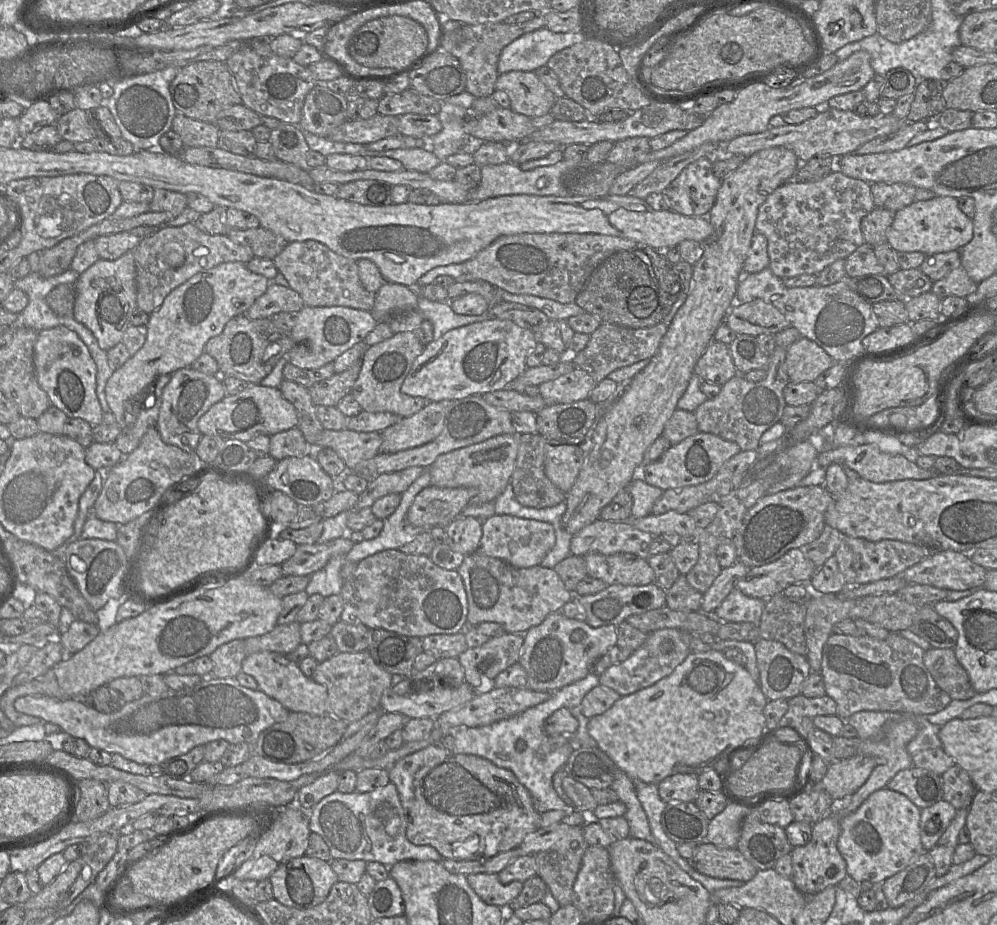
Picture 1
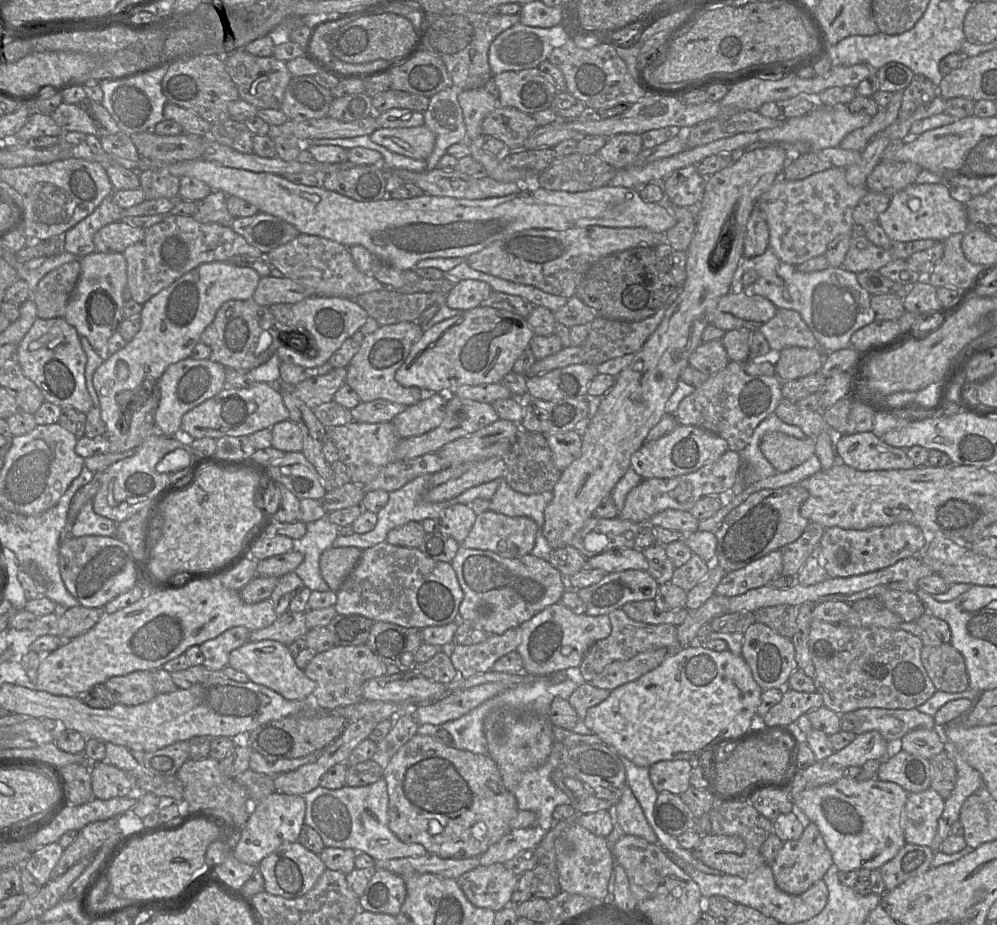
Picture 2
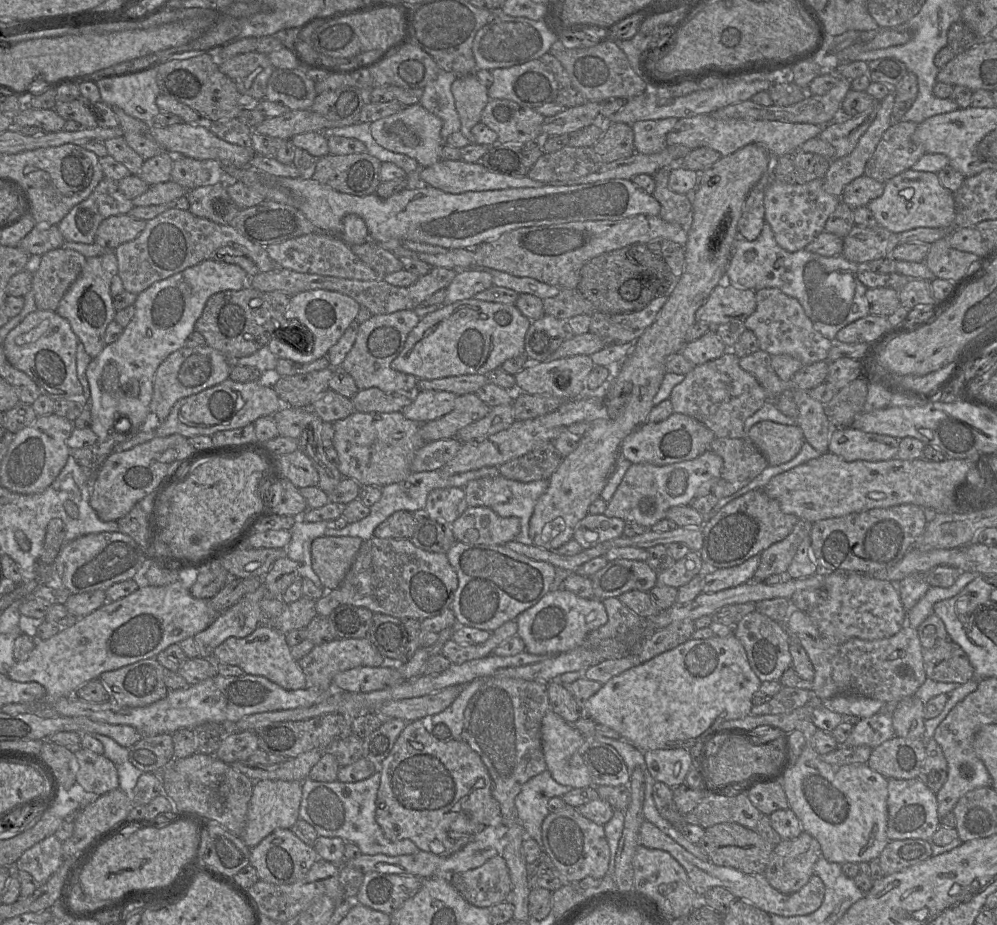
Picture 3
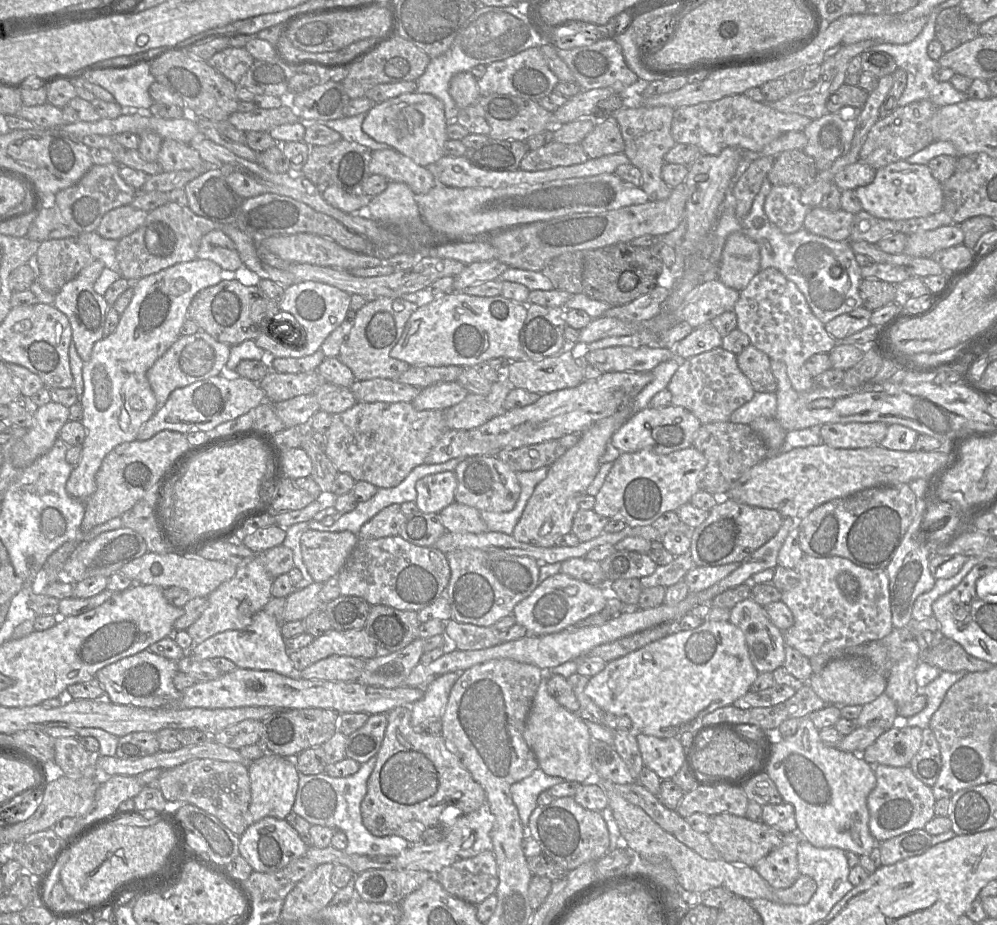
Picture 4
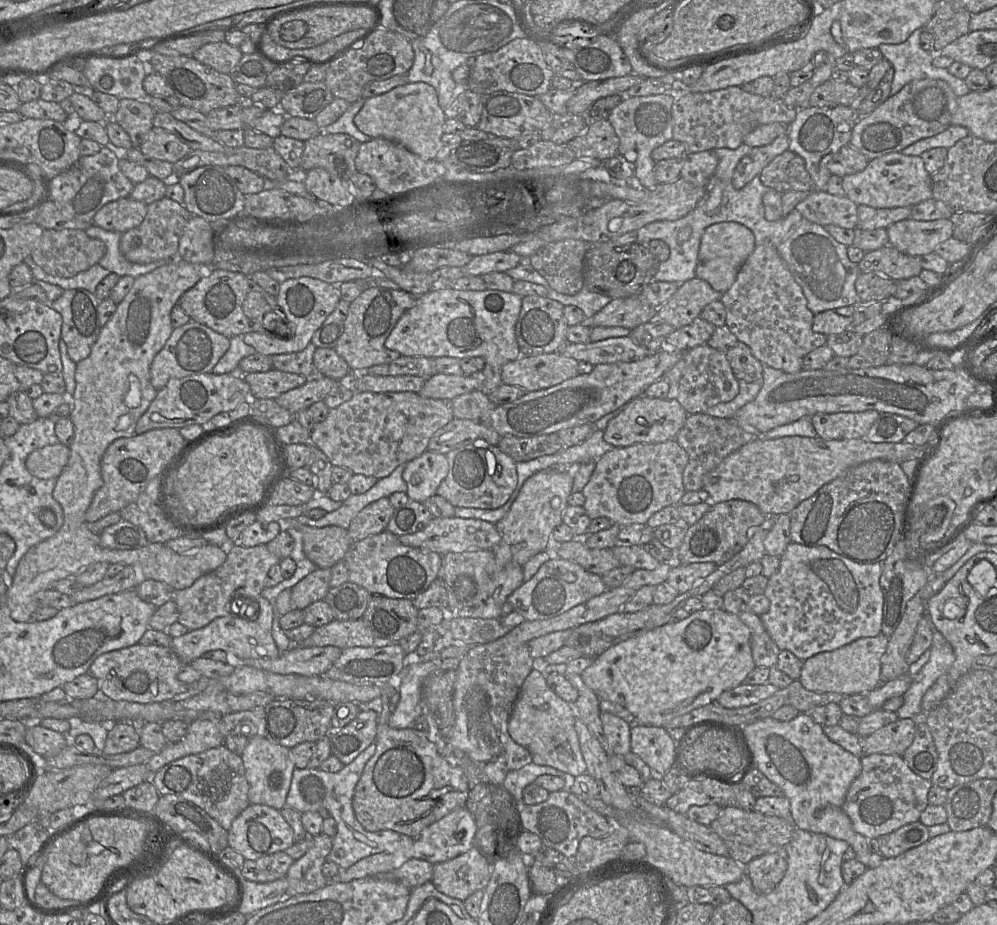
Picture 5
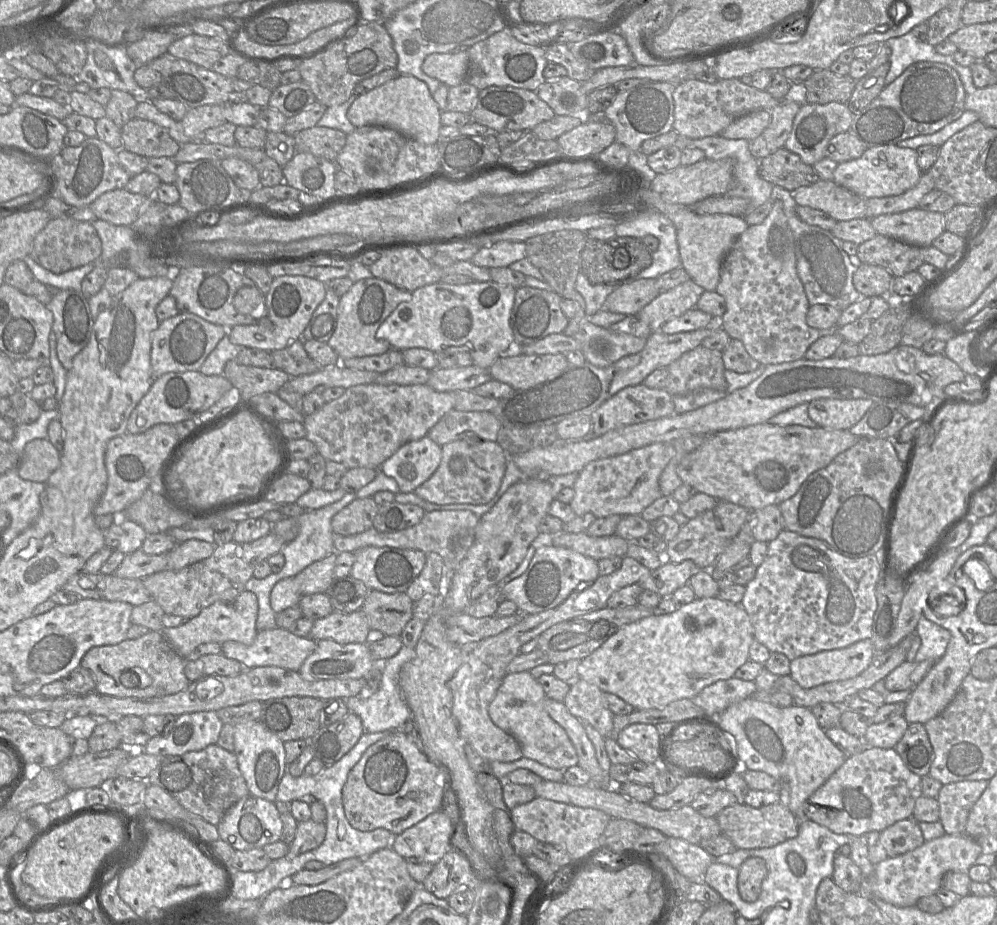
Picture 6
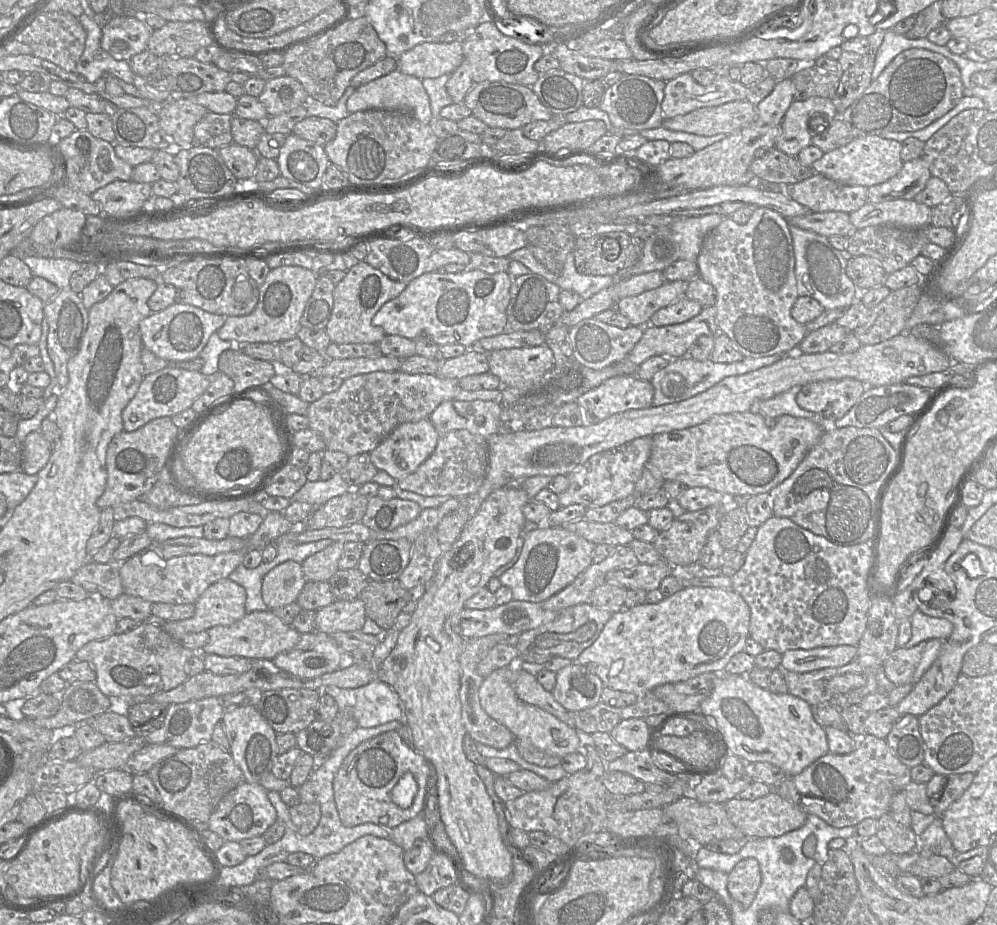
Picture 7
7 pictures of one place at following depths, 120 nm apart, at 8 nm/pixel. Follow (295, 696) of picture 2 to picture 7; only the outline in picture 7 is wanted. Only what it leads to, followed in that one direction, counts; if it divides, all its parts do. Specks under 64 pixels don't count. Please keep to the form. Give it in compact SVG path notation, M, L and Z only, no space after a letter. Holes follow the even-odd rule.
M229 578L211 584L195 603L194 615L185 620L167 621L163 629L171 637L208 631L218 625L232 625L245 616L246 591Z

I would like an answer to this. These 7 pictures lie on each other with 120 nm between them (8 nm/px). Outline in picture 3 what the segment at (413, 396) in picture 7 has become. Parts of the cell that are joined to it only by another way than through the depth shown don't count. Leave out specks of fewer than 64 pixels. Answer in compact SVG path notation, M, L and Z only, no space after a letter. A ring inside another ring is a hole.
M353 412L345 419L335 421L333 447L336 449L337 466L343 478L379 488L406 480L411 474L411 464L416 452L424 445L420 436L421 424L407 419L402 412L361 413Z

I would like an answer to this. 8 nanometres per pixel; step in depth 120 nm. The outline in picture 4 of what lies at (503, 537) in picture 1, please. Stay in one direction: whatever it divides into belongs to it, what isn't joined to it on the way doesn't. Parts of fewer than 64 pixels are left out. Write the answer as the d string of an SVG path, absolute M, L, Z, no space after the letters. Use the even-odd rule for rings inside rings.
M453 502L440 511L439 517L445 529L452 533L486 533L489 530L481 518L480 510Z

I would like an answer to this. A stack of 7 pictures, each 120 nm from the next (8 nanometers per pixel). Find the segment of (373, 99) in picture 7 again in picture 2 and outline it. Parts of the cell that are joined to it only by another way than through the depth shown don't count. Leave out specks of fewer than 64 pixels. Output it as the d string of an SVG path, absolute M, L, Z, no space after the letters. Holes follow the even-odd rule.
M426 125L410 128L380 127L370 138L391 152L413 159L427 159L435 145L435 135Z

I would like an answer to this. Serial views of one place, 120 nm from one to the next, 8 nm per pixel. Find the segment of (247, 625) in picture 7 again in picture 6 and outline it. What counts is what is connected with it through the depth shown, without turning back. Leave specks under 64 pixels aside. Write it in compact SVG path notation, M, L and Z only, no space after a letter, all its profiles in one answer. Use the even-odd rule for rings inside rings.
M275 627L274 629L258 631L251 645L245 645L237 641L226 641L221 644L221 649L222 654L226 657L241 662L244 669L276 666L298 672L307 657L315 651L316 643L310 637L299 637L287 629Z

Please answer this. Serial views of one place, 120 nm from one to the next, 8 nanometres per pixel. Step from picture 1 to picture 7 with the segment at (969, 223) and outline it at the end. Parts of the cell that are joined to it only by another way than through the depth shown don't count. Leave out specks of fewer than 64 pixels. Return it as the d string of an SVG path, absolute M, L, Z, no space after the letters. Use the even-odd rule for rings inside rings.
M880 136L854 137L848 144L824 153L811 168L834 182L847 186L869 188L896 176L903 167L900 153L902 143Z

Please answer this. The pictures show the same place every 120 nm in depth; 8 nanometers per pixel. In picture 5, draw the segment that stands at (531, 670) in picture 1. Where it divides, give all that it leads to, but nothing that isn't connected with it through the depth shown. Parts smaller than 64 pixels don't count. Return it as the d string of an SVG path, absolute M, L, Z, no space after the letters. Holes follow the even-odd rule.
M557 557L542 564L537 573L517 588L507 601L525 620L543 620L556 617L606 590L601 576L586 571L576 562Z

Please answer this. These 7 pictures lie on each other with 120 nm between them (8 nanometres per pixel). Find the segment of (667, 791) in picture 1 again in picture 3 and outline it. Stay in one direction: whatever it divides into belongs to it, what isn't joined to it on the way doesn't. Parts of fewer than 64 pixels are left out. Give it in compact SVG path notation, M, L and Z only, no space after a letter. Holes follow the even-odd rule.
M684 748L648 750L643 755L647 769L655 781L670 787L683 784L693 767L692 756Z

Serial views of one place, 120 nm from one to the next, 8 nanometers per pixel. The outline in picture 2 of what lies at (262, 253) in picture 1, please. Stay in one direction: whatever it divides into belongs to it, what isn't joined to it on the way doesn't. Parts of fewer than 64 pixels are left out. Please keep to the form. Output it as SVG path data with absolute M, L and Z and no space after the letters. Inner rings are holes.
M263 212L235 218L231 228L264 255L300 234L290 223Z

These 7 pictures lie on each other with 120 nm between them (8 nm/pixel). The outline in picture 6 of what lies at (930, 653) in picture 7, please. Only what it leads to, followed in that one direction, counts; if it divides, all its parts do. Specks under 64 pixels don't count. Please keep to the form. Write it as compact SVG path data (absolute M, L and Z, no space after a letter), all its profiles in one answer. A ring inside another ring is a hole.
M904 661L884 679L888 691L912 690L926 676L935 661Z

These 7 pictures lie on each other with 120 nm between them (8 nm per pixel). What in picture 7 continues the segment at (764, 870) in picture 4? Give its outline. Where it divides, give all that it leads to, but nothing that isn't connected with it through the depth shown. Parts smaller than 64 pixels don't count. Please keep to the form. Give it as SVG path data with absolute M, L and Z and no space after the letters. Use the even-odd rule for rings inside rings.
M746 858L737 863L727 875L727 889L731 897L743 906L749 906L761 885L758 861L754 858Z

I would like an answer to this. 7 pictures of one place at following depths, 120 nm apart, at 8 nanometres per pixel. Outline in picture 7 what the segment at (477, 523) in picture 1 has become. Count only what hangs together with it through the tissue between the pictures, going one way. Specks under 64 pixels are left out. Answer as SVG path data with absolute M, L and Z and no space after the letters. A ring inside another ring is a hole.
M430 418L418 422L403 423L369 453L370 458L379 471L385 471L398 482L415 472L434 452L439 438L440 435Z

